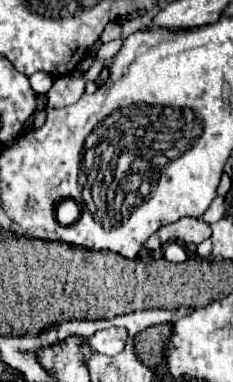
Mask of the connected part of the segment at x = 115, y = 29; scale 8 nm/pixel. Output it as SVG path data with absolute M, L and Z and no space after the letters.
M117 21L109 23L109 25L105 27L103 35L101 35L101 41L103 41L103 43L109 43L109 41L113 41L113 39L121 39L121 25L119 25Z

